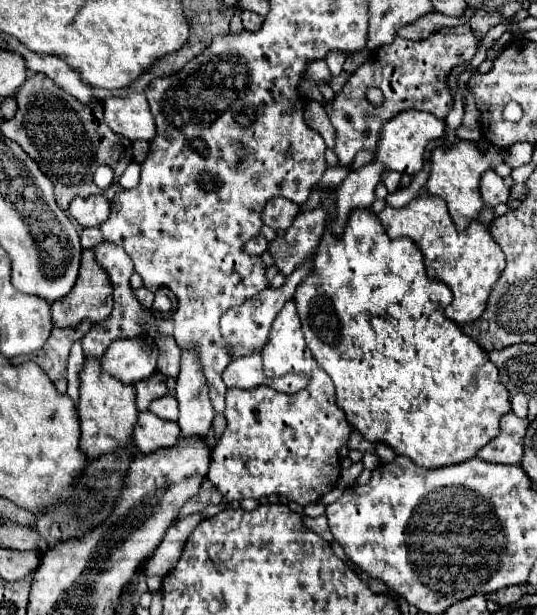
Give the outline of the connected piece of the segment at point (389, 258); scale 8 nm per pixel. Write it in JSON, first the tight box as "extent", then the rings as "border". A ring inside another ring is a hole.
{"extent":[295,191,511,469],"border":[[[335,191],[327,193],[323,197],[323,209],[327,211],[329,219],[325,223],[325,231],[321,235],[317,253],[313,257],[313,271],[311,275],[307,275],[301,285],[295,291],[295,305],[297,305],[297,313],[301,319],[301,327],[303,327],[303,335],[307,341],[307,347],[311,349],[315,361],[319,363],[319,367],[333,379],[335,385],[335,393],[337,393],[337,403],[339,407],[345,411],[347,421],[359,429],[359,433],[369,439],[371,443],[387,443],[391,445],[391,449],[397,455],[405,455],[409,457],[415,465],[419,467],[427,467],[427,469],[435,469],[435,467],[443,467],[443,465],[453,465],[453,463],[461,463],[467,461],[471,457],[475,457],[475,453],[489,443],[489,439],[493,439],[495,435],[499,435],[499,417],[505,415],[511,409],[509,403],[509,393],[503,387],[503,383],[499,381],[499,371],[497,367],[489,361],[487,353],[469,337],[465,335],[451,319],[447,319],[443,315],[443,309],[451,303],[451,289],[439,281],[427,275],[425,271],[425,257],[421,255],[419,247],[407,239],[407,237],[399,237],[399,239],[389,239],[381,219],[371,211],[371,209],[353,209],[347,217],[343,235],[335,235],[331,225],[337,219],[337,205],[335,205]]]}

